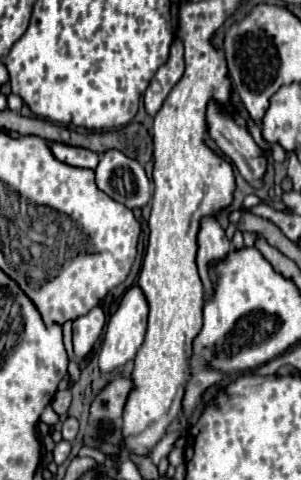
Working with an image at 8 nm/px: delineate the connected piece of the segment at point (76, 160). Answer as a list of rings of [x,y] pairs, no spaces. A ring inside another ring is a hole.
[[[49,142],[49,148],[53,156],[69,166],[79,166],[79,168],[95,168],[99,156],[87,148],[77,148],[77,146],[67,146],[67,144],[57,144]]]

